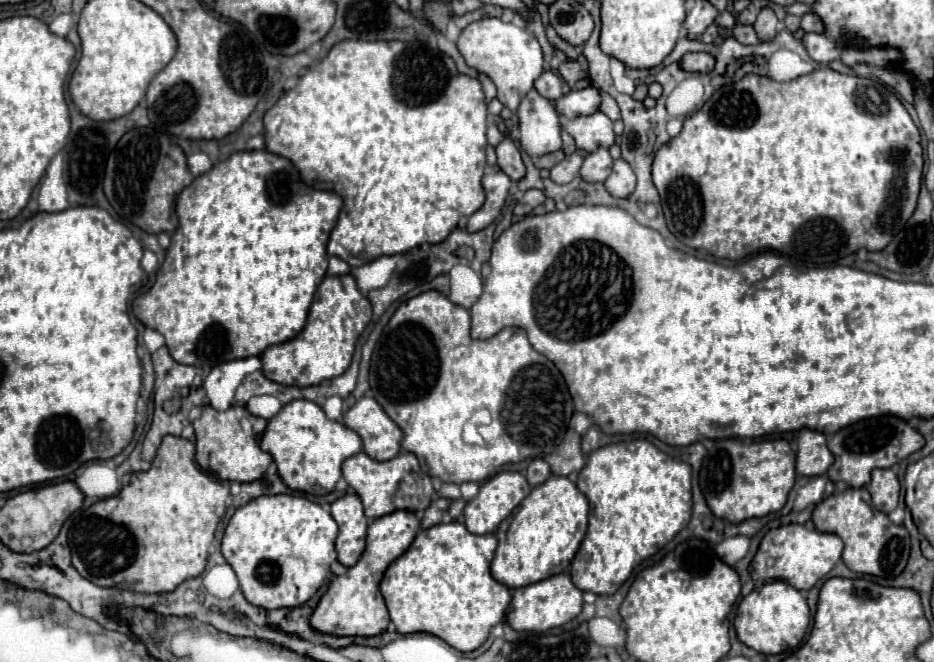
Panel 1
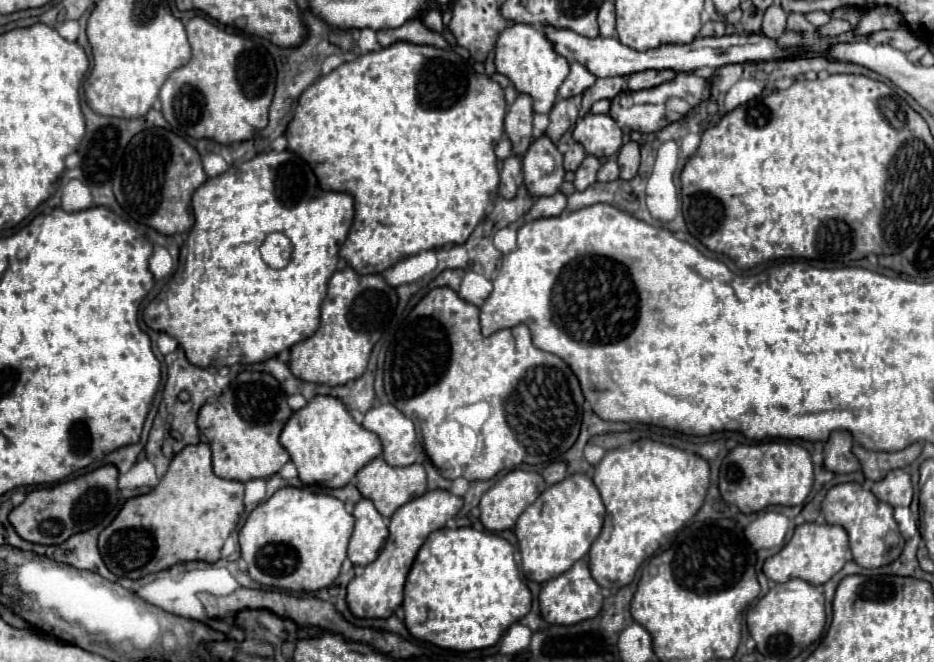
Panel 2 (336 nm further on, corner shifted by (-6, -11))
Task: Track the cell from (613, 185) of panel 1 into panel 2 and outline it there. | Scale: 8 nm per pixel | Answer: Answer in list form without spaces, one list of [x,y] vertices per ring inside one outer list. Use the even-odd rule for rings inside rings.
[[[626,142],[618,150],[618,166],[620,166],[620,178],[632,180],[640,166],[640,146],[638,142]]]

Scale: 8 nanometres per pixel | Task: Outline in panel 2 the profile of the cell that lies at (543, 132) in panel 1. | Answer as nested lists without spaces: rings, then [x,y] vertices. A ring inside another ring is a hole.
[[[546,136],[534,140],[526,156],[522,158],[522,164],[524,164],[522,166],[524,184],[534,198],[552,196],[564,182],[562,154],[554,146],[554,142]]]

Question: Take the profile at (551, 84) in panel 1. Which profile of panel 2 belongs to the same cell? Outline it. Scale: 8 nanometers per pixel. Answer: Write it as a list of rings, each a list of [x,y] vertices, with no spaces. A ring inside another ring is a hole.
[[[572,62],[570,74],[564,80],[564,84],[560,86],[558,94],[560,94],[560,98],[570,98],[570,96],[576,96],[576,94],[582,94],[584,90],[588,90],[590,86],[594,86],[594,82],[596,82],[596,76],[592,72],[588,72],[586,66]]]

